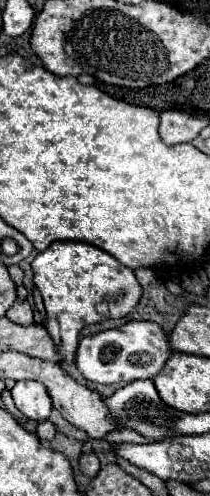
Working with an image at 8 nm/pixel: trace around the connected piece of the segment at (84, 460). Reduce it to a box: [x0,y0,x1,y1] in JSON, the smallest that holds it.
[79,452,101,478]

